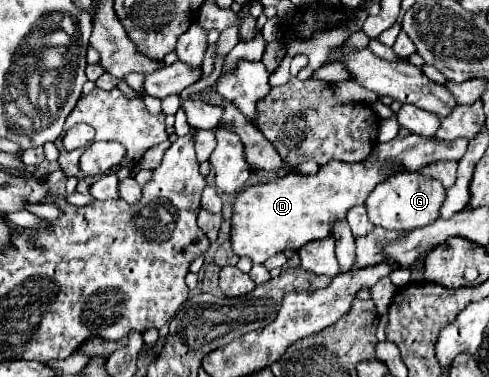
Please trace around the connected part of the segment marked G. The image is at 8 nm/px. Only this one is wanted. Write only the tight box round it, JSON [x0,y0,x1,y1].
[364,172,444,232]

